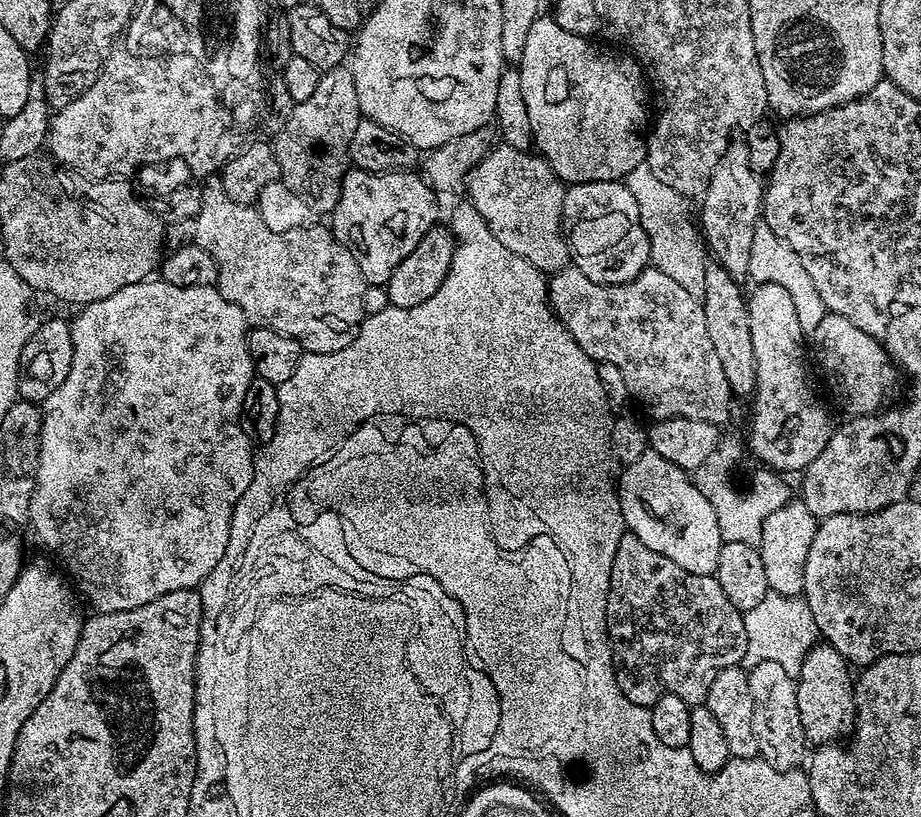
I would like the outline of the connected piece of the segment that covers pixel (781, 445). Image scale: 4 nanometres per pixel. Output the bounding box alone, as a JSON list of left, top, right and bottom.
[746,282,833,473]

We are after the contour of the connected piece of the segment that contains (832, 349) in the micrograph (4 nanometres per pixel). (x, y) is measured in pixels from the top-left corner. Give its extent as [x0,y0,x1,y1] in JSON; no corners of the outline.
[810,311,898,417]

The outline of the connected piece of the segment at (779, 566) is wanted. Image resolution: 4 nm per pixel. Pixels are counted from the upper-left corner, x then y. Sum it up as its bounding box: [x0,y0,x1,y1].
[758,498,818,597]

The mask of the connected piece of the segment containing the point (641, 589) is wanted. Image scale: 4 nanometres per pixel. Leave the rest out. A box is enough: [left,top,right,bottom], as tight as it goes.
[606,534,746,710]

